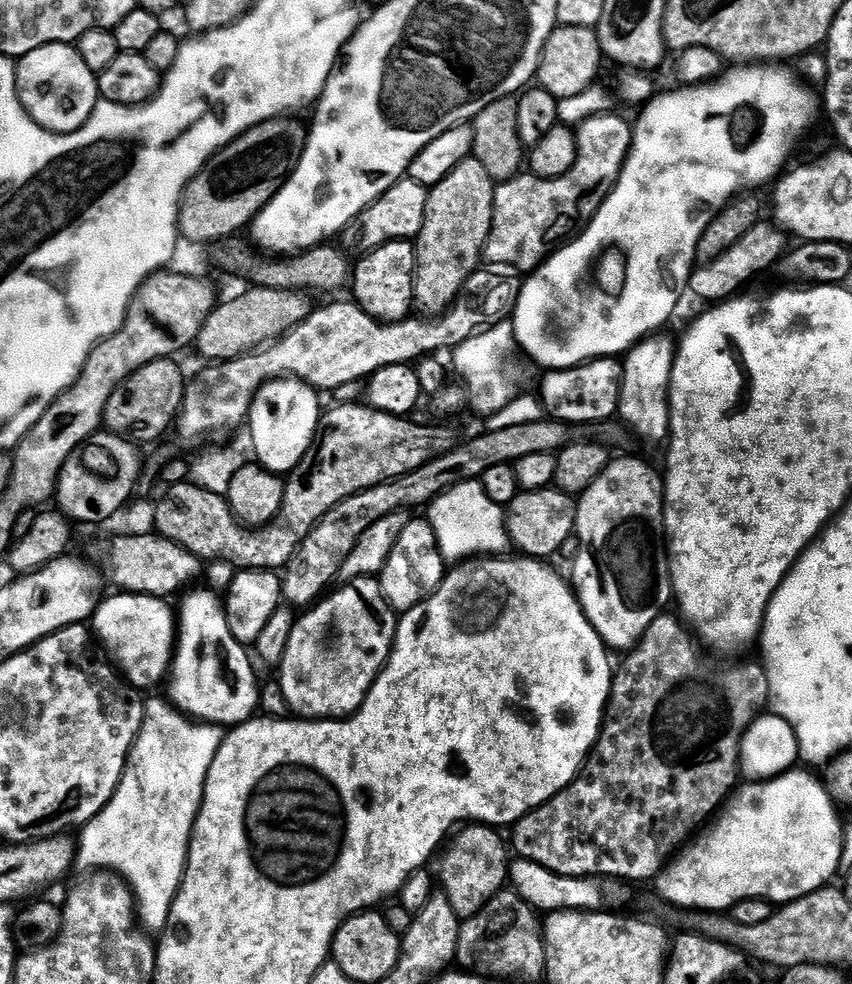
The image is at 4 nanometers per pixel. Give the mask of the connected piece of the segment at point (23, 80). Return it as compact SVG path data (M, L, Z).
M47 44L30 54L19 57L14 68L16 78L16 95L24 111L35 124L47 128L49 132L73 132L81 128L92 116L98 101L101 99L98 87L98 76L86 66L79 51L72 44Z

